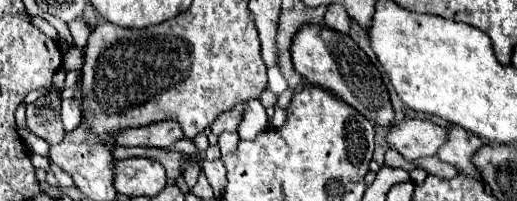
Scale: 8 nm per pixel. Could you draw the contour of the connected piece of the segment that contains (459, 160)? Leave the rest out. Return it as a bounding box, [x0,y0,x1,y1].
[436,125,482,181]

